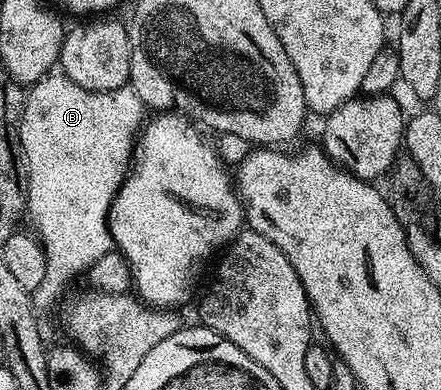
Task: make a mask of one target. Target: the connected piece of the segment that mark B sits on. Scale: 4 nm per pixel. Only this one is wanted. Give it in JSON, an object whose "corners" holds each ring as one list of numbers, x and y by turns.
{"corners":[[62,73,46,75,30,84,19,122,19,140,27,169,26,214,29,219,31,215,31,223,47,254,45,281,31,297,36,315,46,316,46,311,58,301,63,285,113,249,109,230,111,203,133,162,137,136,145,123,143,111,145,105,130,85,112,91,90,91]]}

